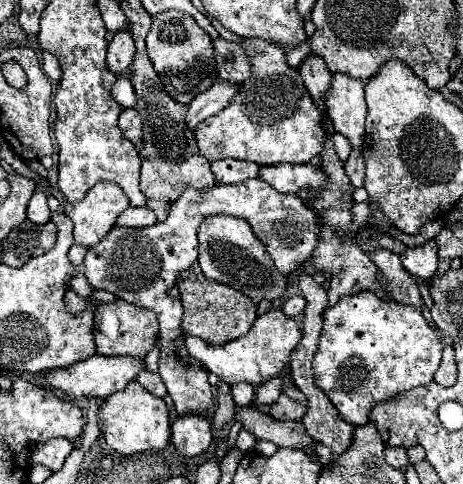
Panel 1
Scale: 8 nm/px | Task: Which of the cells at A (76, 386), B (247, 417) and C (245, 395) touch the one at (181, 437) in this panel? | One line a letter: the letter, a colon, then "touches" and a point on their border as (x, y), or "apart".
A: apart
B: apart
C: apart

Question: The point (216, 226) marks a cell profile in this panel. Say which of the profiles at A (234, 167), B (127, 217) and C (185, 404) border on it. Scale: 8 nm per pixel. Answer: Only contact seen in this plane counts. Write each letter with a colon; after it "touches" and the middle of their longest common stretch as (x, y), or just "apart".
A: apart
B: apart
C: touches (252, 232)

